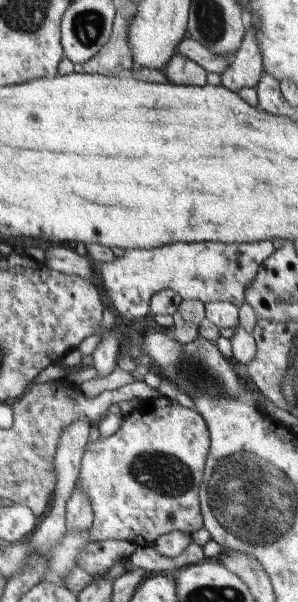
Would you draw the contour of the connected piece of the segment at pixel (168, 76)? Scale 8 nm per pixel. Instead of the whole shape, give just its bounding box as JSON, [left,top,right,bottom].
[157,54,207,86]

